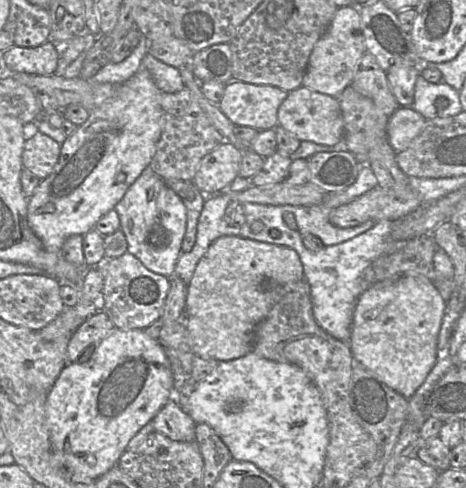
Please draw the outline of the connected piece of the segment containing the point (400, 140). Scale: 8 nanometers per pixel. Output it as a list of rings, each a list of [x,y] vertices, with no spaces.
[[[399,106],[389,118],[387,137],[396,153],[403,152],[419,134],[426,119],[411,107]]]

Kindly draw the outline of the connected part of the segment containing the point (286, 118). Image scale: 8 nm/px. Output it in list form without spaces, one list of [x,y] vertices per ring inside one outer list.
[[[303,86],[288,92],[278,108],[278,124],[300,141],[324,146],[334,146],[344,137],[343,116],[337,99]]]

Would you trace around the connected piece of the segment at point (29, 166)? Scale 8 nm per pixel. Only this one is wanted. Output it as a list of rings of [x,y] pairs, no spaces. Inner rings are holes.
[[[40,131],[28,137],[22,153],[23,168],[40,180],[47,178],[59,160],[61,145]]]

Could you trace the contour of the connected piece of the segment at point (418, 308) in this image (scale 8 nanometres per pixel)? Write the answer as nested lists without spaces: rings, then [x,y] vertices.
[[[407,275],[394,282],[379,282],[358,298],[351,324],[349,347],[355,361],[377,375],[403,397],[411,398],[424,383],[438,359],[437,341],[446,302],[431,281],[423,275]]]

